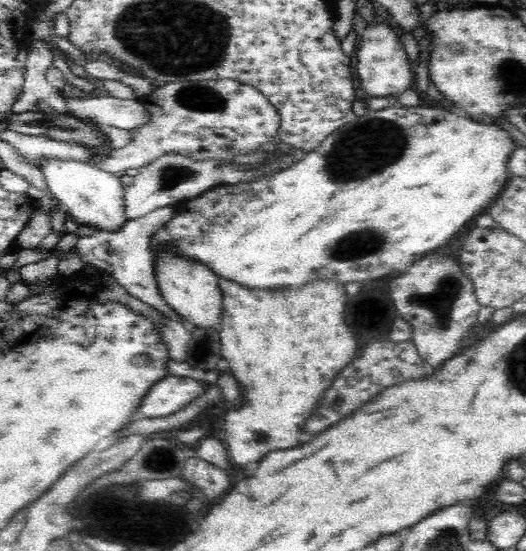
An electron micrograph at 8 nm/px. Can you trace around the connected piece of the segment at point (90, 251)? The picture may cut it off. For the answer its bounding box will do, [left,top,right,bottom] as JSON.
[72,205,186,324]

